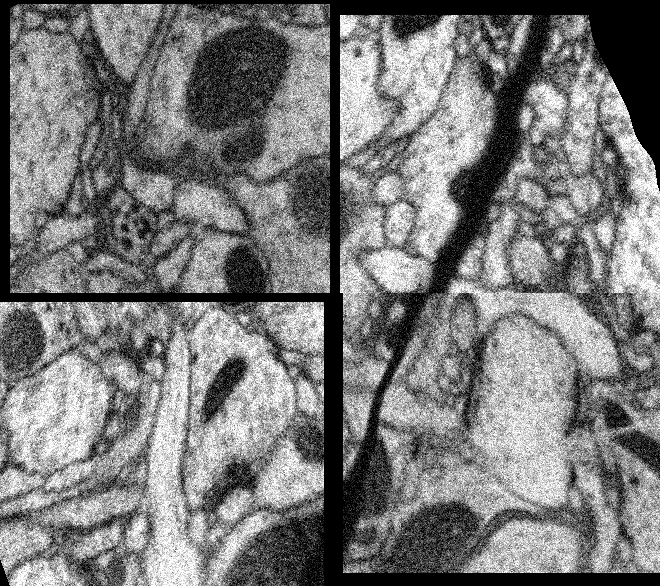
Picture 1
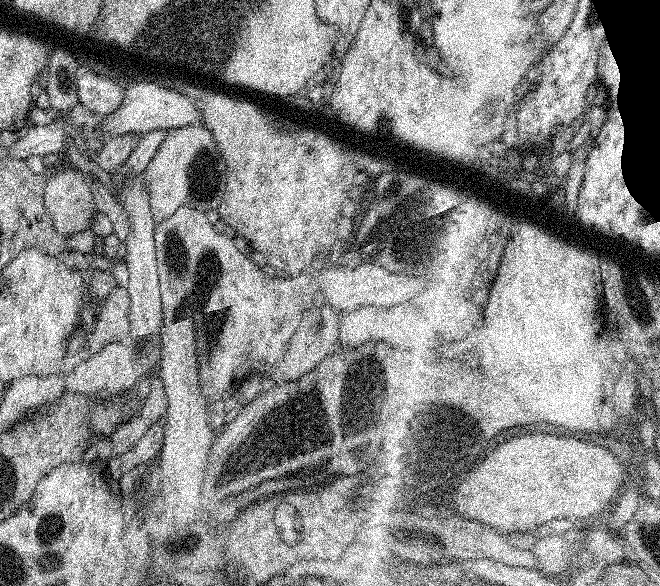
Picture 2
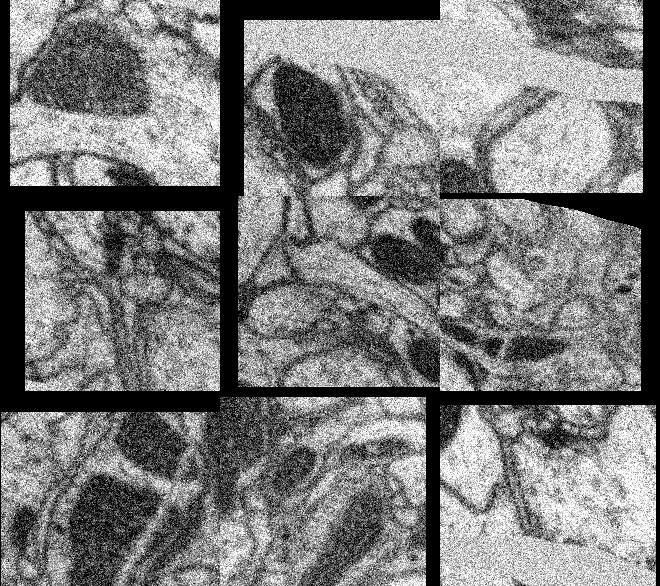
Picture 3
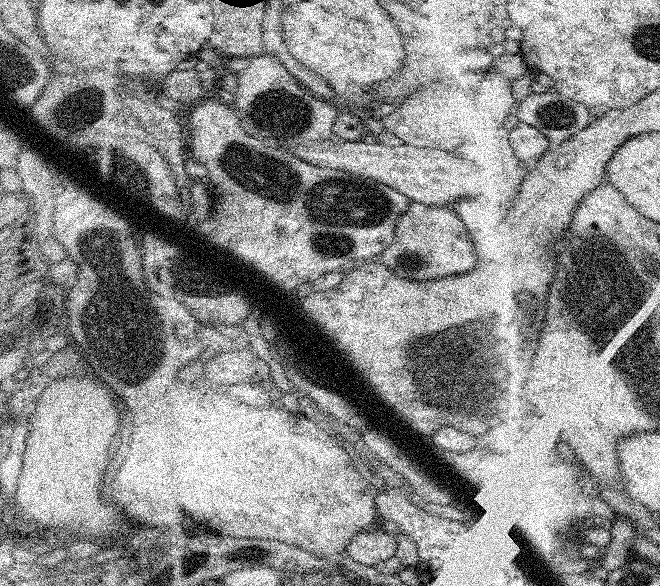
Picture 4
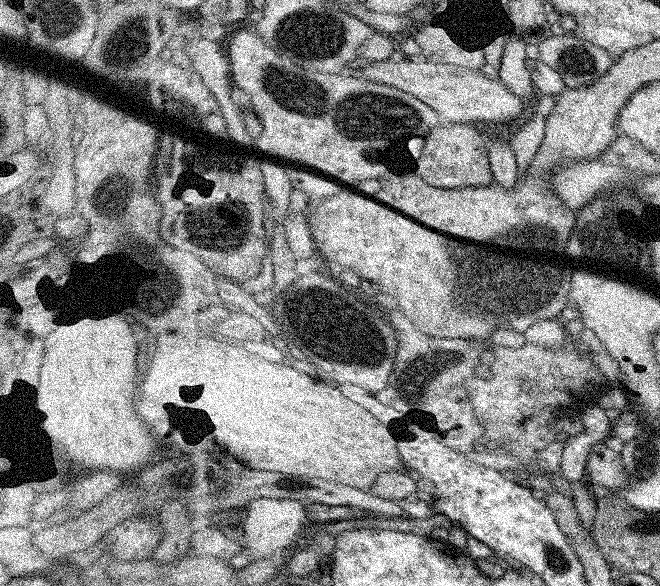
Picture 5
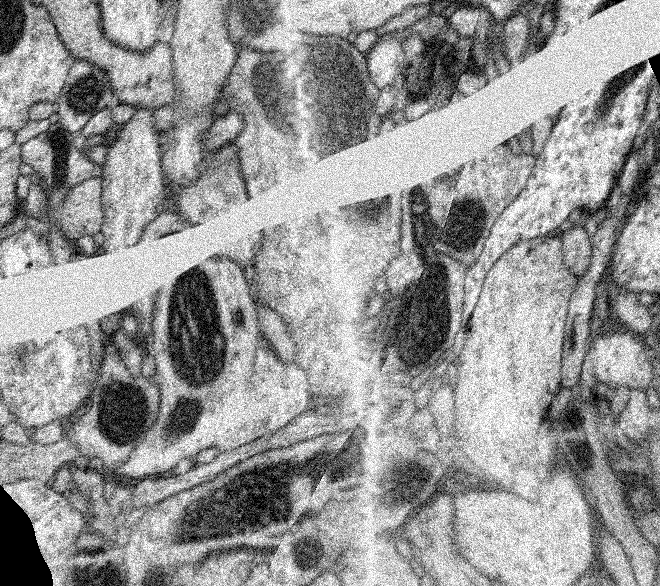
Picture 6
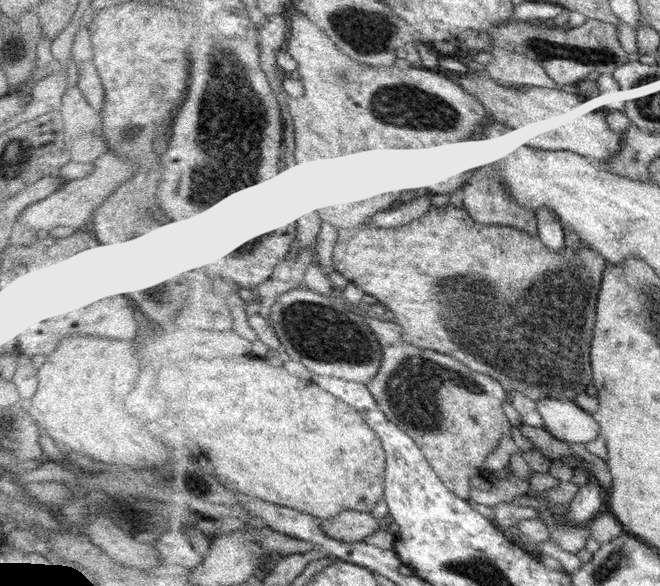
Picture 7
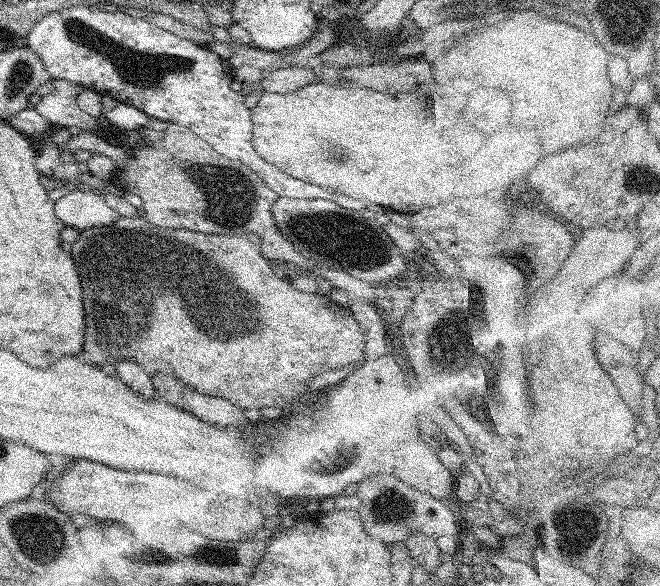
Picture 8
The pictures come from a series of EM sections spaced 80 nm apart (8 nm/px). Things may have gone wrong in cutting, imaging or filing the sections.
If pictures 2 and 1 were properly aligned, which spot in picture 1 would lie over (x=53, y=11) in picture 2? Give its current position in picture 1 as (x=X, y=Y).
(x=130, y=24)

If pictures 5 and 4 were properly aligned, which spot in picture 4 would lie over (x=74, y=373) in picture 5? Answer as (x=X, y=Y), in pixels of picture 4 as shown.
(x=56, y=466)

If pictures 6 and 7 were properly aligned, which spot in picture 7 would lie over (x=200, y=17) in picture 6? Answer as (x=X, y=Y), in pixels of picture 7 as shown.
(x=659, y=224)

